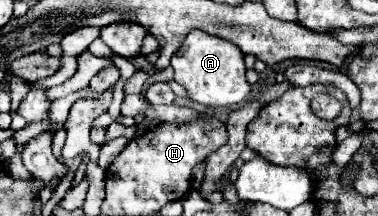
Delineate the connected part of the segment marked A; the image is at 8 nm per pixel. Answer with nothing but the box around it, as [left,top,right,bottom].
[172,31,250,107]

